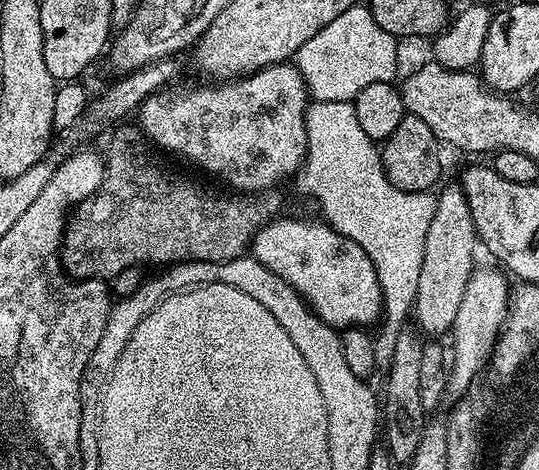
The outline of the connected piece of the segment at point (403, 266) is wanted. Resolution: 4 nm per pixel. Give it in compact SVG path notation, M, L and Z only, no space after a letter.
M315 101L308 106L307 156L303 161L309 161L309 157L311 163L335 163L335 195L343 195L343 199L335 199L335 203L317 203L322 218L330 223L334 231L349 237L349 241L355 241L369 255L373 269L377 269L377 281L381 285L383 298L381 326L377 331L377 354L380 364L390 364L393 345L397 345L397 337L406 324L403 322L406 319L408 322L415 306L421 260L425 257L425 236L429 234L429 225L433 222L436 196L426 191L402 191L390 183L383 172L381 151L376 140L370 139L365 129L357 125L354 102Z

